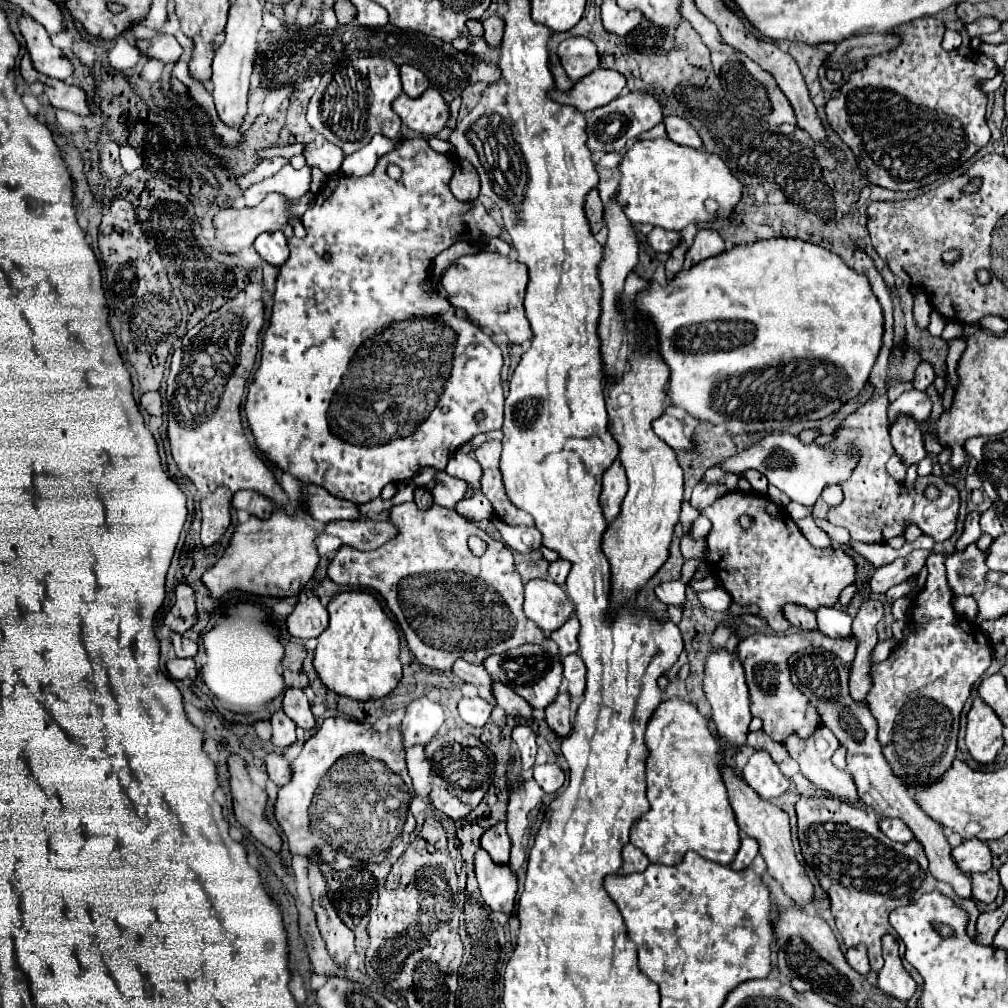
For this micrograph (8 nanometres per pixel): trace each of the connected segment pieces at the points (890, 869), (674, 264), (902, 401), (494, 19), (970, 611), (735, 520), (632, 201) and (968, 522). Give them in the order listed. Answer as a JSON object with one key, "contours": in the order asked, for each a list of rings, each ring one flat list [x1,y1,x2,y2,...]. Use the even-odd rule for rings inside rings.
{"contours":[[[825,797,799,799,795,809,799,817,799,841,801,841,803,857,815,869,821,887,829,893,831,911,837,919,837,929,847,947,853,947,859,943,867,945,871,969,880,971,883,966,881,937,885,933,893,933,893,927,887,919,893,909,907,905,913,899,919,899,923,893,929,893,935,889,955,899,955,893,947,883,937,881,935,885,935,877,927,869,927,857,925,857,923,845,919,841,895,843,889,837,885,837,879,829,879,817,873,811,853,807,851,803,843,799,825,799]],[[681,243,677,249,671,251,671,257,669,257,667,263,665,263,665,269,667,269,667,281,671,281,671,277,675,277,675,275,683,269,685,251,687,251,687,243]],[[917,389,905,391,897,401,889,405,889,425,893,425,893,421,897,421,899,415,911,417,917,423,921,423,929,417,929,411,931,411,931,401,925,391,917,391]],[[491,15,483,21,483,27,485,27,485,35,483,39,495,47,501,43,501,37,503,37,503,19,499,15]],[[955,597,953,609,957,609,959,617,963,617,967,621,975,621,975,617,977,617,977,603,971,597]],[[731,491,701,513,713,523,705,555,709,569,723,581,735,603,757,603,761,607,759,617,765,617,773,631,787,631,787,617,783,613,787,603,805,605,811,611,821,605,833,607,841,591,857,579,857,563,849,553,835,547,813,547,789,513,763,495],[741,515,753,519,749,529,741,529]],[[651,139,651,141,637,141,625,155,621,163,621,183,617,191,617,201,623,207,625,215,633,223,649,223,655,227,671,229,671,231,683,231,689,223,707,223,713,217,705,211,705,199,717,199,721,203,721,213,729,219,737,201,741,201,743,185,729,173,729,167,721,157,709,155,701,149,691,149,679,143,673,143,671,139]],[[973,511,973,513,969,513,967,519,965,519,965,531,963,531,963,535,957,539,955,551,965,551,965,547,971,545,971,543,975,543,979,537,981,537,981,529,979,529,979,513]]]}

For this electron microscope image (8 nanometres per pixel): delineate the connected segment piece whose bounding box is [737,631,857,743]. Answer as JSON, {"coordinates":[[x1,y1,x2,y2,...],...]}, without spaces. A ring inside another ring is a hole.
{"coordinates":[[797,631,797,633,785,633,785,635,755,633,743,639,737,647,737,655,745,667,747,685,751,693,751,713,753,717,759,717,763,721,763,731,777,743,785,743,789,735,807,739,815,733,817,727,821,727,821,719,817,717,817,711,813,709,813,705,809,705,809,701,805,701,805,695,793,685,791,671,787,665,793,653,809,649,809,647,811,649,823,647,835,653,837,657,841,657,845,665,851,665,855,659,855,651,857,651,857,639,855,637,829,639,827,635,819,631]]}

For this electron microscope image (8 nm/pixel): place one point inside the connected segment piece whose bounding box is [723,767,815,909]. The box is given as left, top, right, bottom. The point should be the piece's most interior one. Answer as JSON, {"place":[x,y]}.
{"place":[768,824]}

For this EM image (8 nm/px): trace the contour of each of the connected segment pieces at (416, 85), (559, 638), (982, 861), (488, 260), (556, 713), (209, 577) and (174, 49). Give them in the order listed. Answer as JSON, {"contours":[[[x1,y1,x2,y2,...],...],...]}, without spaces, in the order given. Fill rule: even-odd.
{"contours":[[[401,65,401,81,403,81,403,91,409,95,409,97,419,97,427,87,429,87,429,81,427,77,411,67,411,65]],[[573,615,563,627,559,627,557,631,551,633,551,639,557,643,561,655,571,655,577,653,579,643,577,643,577,633,579,633,579,621]],[[967,839,963,841,959,847,955,847,951,851,957,867,971,875,971,873,985,873,991,869,991,851,987,847,987,843,979,841,979,839]],[[489,251,465,255,445,271,441,287,449,303,453,307,465,309,467,317,481,327,489,327,493,333,505,333,507,339,515,345,521,345,523,341,533,337,523,309,523,297,527,287,527,269,523,263]],[[561,691,555,697,553,705,545,709,545,719,549,727,561,737,565,737,571,731,571,699,567,691]],[[237,491,233,497,233,507,245,509,255,517,249,517,245,523,237,525,223,557,203,575,203,583,209,593,213,597,221,597,227,591,241,589,247,593,273,597,297,595,313,577,319,563,319,553,315,547,315,537,319,533,307,523,305,503,299,503,297,515,287,515,283,509,273,511,273,501,265,499,265,495,257,491]],[[165,33,145,41,137,41,137,47,151,59,159,59,165,63,175,63,183,55,183,47,177,43,177,39]]]}

